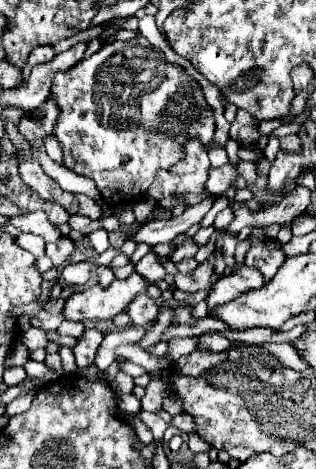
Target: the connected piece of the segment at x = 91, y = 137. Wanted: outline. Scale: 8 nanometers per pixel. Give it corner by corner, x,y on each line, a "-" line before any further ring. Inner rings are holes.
143,36
105,44
91,58
77,62
65,72
57,72
51,86
51,98
61,108
55,138
63,148
63,164
81,176
95,180
109,206
141,198
155,180
155,174
167,170
183,156
185,140
199,138
207,144
215,134
213,108
207,104
201,86
187,76
181,66
167,62
165,54
151,46

